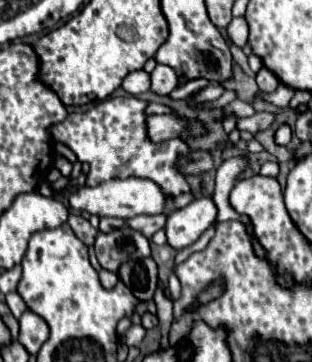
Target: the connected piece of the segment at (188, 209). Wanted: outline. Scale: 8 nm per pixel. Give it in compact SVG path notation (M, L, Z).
M209 196L193 200L179 212L169 214L165 226L167 244L175 250L191 246L215 222L215 218L217 218L217 206Z

